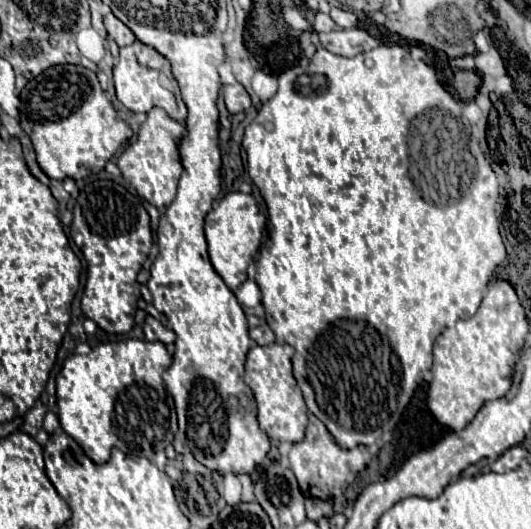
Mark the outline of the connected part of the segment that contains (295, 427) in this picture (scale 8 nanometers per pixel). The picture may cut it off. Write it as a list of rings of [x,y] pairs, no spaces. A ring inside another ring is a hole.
[[[269,344],[269,346],[255,346],[247,352],[245,364],[245,382],[255,394],[259,406],[259,426],[267,432],[271,440],[279,442],[299,442],[303,440],[305,426],[307,426],[307,406],[303,402],[301,390],[291,372],[291,356],[293,348],[289,344]]]

